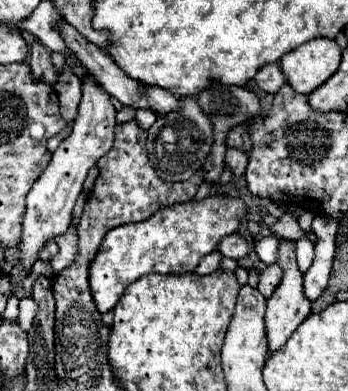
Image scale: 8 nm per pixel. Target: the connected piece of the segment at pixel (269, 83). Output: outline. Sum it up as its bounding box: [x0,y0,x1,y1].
[255,64,285,94]

